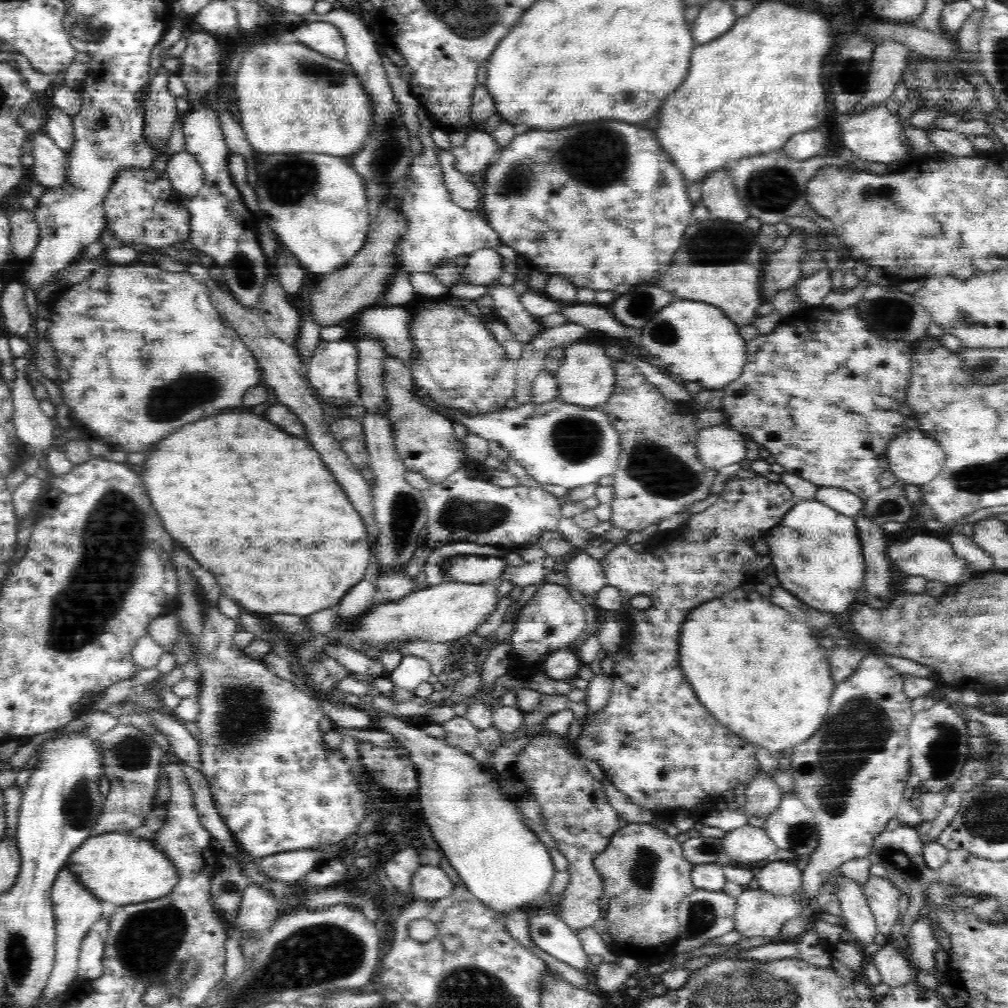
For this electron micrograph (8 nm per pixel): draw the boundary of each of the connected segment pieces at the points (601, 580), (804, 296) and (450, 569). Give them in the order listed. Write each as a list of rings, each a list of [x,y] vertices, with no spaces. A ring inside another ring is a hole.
[[[580,552],[565,561],[567,569],[566,583],[570,589],[580,591],[586,596],[596,594],[607,586],[607,578],[598,559]]]
[[[825,268],[812,276],[802,278],[796,284],[794,291],[797,296],[797,304],[800,306],[822,305],[822,299],[832,289],[832,272]]]
[[[458,555],[444,559],[440,570],[446,580],[478,584],[495,582],[502,576],[506,566],[506,561],[497,556]]]

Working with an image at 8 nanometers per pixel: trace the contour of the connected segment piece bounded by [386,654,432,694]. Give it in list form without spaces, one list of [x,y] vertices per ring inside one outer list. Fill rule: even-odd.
[[[403,655],[400,664],[386,678],[396,687],[413,692],[421,682],[426,682],[432,674],[430,663],[419,656]]]

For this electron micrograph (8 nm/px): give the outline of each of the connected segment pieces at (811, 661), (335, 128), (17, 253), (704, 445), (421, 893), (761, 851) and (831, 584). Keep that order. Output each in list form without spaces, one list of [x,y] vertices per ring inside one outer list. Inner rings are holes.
[[[729,594],[708,600],[704,604],[692,609],[681,626],[679,636],[679,663],[683,670],[683,675],[694,690],[699,701],[712,713],[712,716],[734,734],[740,735],[747,742],[766,748],[769,752],[779,755],[786,748],[792,748],[808,738],[822,726],[822,720],[826,716],[826,710],[830,706],[830,697],[835,689],[836,683],[831,677],[831,670],[826,662],[827,652],[822,644],[812,636],[809,626],[804,626],[804,622],[794,622],[794,618],[780,606],[774,606],[770,600],[734,600]]]
[[[264,34],[260,37],[260,41],[257,44],[247,45],[243,48],[243,57],[240,61],[238,71],[236,72],[234,80],[234,93],[236,93],[236,103],[238,103],[239,118],[237,122],[244,129],[244,136],[248,139],[248,144],[253,149],[259,152],[270,153],[322,153],[334,156],[352,156],[361,146],[364,146],[370,130],[374,123],[374,108],[372,101],[370,101],[370,95],[366,93],[362,81],[356,75],[356,71],[352,70],[352,65],[346,60],[334,60],[328,58],[322,54],[316,52],[312,48],[305,46],[299,41],[288,40],[288,37],[276,40],[270,40],[266,38],[268,34]]]
[[[21,209],[10,214],[9,225],[11,228],[10,250],[12,257],[25,263],[38,244],[40,227],[34,220],[34,213],[28,209]]]
[[[719,424],[700,429],[696,448],[699,462],[714,470],[747,458],[744,435],[730,425]]]
[[[420,865],[414,873],[411,882],[411,892],[415,900],[438,901],[448,897],[454,888],[454,883],[440,865]]]
[[[748,824],[726,832],[724,851],[730,860],[748,866],[754,861],[768,859],[771,854],[779,853],[779,848],[770,839],[764,826],[760,828]]]
[[[815,499],[800,500],[782,518],[782,521],[776,526],[776,530],[769,529],[763,535],[763,539],[769,546],[768,558],[776,568],[776,576],[788,592],[792,592],[796,598],[800,598],[810,608],[816,608],[820,612],[838,614],[838,618],[844,618],[852,610],[852,605],[857,603],[858,590],[860,591],[864,587],[866,572],[861,540],[854,517],[845,516],[831,506]]]

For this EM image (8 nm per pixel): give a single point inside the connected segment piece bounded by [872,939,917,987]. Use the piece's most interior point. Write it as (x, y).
(892, 964)

